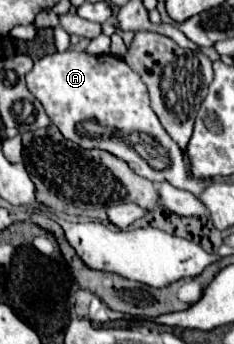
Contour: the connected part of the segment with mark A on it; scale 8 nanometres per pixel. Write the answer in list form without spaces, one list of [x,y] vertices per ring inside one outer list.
[[[73,49],[63,51],[63,53],[55,51],[51,55],[41,57],[35,63],[31,73],[27,75],[27,87],[43,103],[47,115],[51,117],[51,123],[59,127],[59,131],[63,133],[65,139],[71,139],[71,141],[79,143],[81,147],[105,149],[105,151],[113,153],[115,157],[123,159],[125,163],[129,163],[129,167],[137,175],[143,175],[145,179],[153,181],[153,183],[167,179],[171,185],[183,187],[195,195],[199,191],[203,191],[205,181],[187,179],[183,151],[169,137],[169,133],[159,123],[155,111],[151,109],[145,83],[141,81],[141,77],[135,71],[131,71],[131,67],[123,59],[119,59],[115,55],[89,55],[85,51],[73,51]]]

